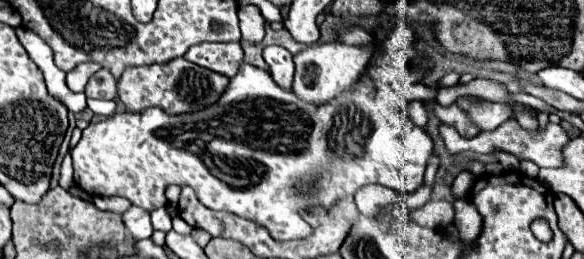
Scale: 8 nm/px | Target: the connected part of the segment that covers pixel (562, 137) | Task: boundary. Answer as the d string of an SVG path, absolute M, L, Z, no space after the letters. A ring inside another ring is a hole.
M514 118L506 120L504 124L500 124L496 130L492 132L482 132L472 140L462 138L456 130L452 130L450 126L442 126L440 134L446 142L446 148L452 154L460 154L460 152L474 152L474 154L492 154L494 150L504 150L508 154L514 154L518 160L530 160L534 164L538 164L540 168L558 168L562 166L562 146L568 142L568 134L564 132L562 126L548 122L546 126L538 126L538 130L528 132L524 130Z

